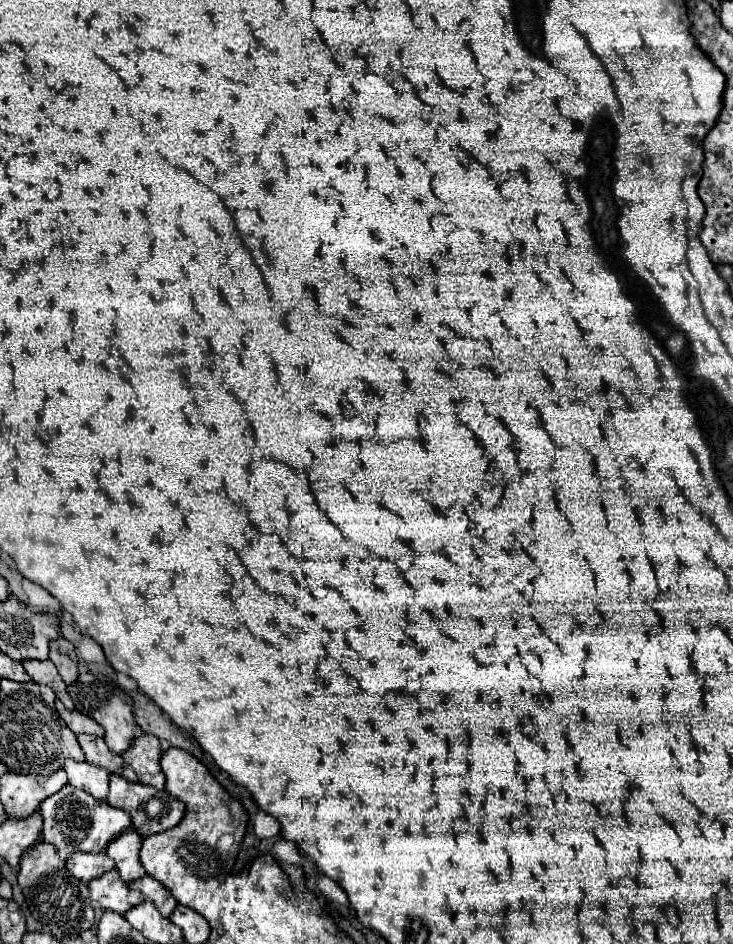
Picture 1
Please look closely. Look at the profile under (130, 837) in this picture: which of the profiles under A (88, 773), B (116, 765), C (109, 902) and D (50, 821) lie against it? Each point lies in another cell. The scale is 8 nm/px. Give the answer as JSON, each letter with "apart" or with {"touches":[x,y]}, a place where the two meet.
{"A":"apart","B":"apart","C":{"touches":[120,877]},"D":{"touches":[117,836]}}

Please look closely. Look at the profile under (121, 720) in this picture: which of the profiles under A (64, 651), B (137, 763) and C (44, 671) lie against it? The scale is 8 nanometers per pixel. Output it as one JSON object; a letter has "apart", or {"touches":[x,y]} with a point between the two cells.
{"A":{"touches":[76,681]},"B":{"touches":[129,746]},"C":{"touches":[70,696]}}

